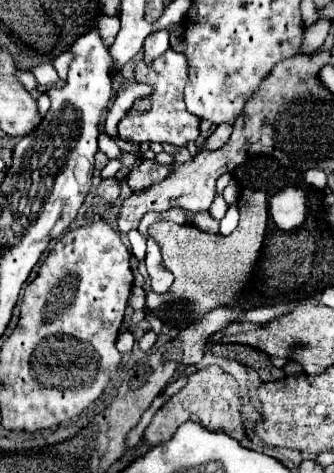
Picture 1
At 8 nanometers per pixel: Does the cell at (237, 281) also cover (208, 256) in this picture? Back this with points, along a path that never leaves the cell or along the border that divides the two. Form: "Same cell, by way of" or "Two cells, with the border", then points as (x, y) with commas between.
Same cell, by way of (221, 270)

